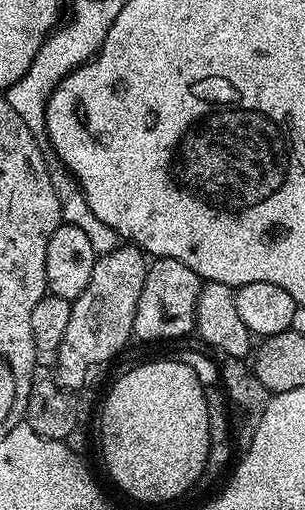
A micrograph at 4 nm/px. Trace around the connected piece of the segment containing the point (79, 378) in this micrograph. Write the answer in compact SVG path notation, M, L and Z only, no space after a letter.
M133 243L119 244L118 248L112 250L110 253L103 253L95 260L94 270L92 271L92 279L88 279L88 287L84 287L84 291L71 304L70 310L72 316L68 319L68 328L64 331L64 339L60 339L60 347L56 354L58 360L58 373L56 372L56 380L63 389L67 391L75 391L86 381L86 376L93 371L97 365L102 365L105 361L110 361L122 348L126 345L126 340L131 340L134 331L134 320L136 319L136 303L140 303L140 291L144 291L144 279L146 278L146 270L148 268L147 258L144 256L141 249Z

